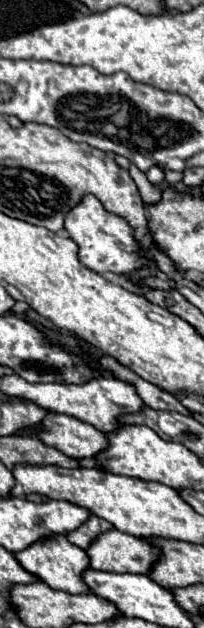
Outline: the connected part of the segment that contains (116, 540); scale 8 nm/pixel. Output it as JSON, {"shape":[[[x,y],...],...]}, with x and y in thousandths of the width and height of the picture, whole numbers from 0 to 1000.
{"shape":[[[583,844],[505,847],[495,854],[475,854],[475,860],[456,860],[456,866],[436,866],[417,879],[456,908],[583,914],[711,914],[779,889],[779,876],[740,863]]]}

